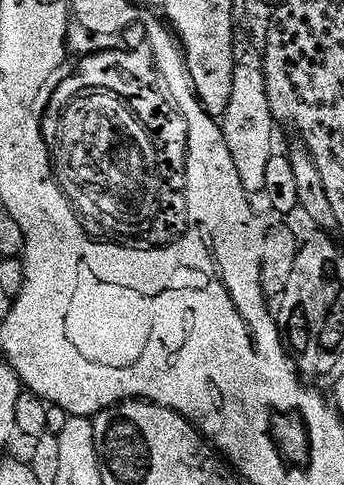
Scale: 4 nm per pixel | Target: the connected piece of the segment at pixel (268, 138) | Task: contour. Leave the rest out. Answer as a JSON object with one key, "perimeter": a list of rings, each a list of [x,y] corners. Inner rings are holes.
{"perimeter":[[[242,53],[238,57],[231,84],[231,100],[219,125],[225,134],[231,160],[235,160],[235,172],[239,172],[239,180],[243,184],[246,195],[253,196],[257,193],[260,195],[264,191],[267,164],[275,154],[273,148],[275,123],[271,104],[267,100],[265,64],[260,53],[245,55]]]}

